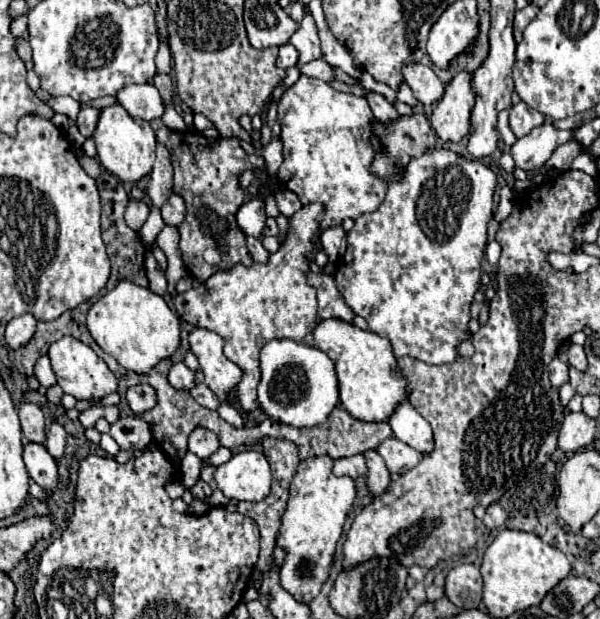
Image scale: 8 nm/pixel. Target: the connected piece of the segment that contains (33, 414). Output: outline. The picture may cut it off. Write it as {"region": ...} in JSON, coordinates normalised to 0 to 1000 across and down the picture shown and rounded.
{"region":[[[57,651],[33,654],[33,687],[37,687],[37,700],[40,700],[43,712],[57,712],[57,716],[77,712],[73,670],[63,654],[57,654]]]}

